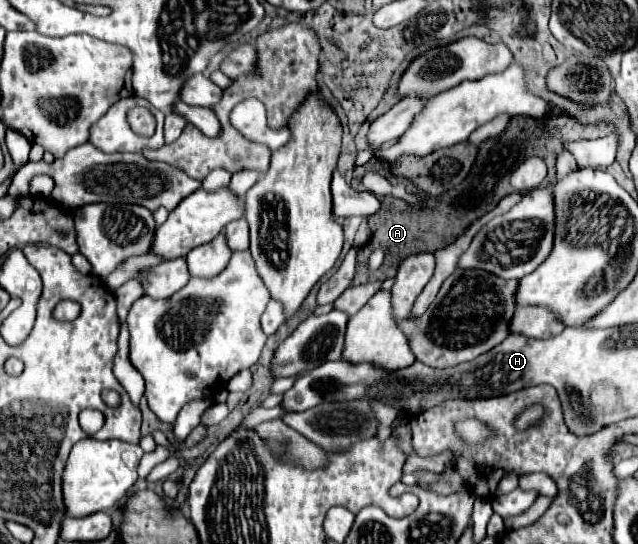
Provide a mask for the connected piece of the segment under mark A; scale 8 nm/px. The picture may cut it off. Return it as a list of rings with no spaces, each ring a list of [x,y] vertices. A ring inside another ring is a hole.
[[[556,109],[554,117],[548,117],[544,127],[538,125],[534,119],[514,117],[508,123],[508,127],[496,139],[492,137],[492,139],[488,139],[480,145],[474,167],[472,167],[470,175],[464,179],[464,183],[460,183],[456,199],[446,199],[446,205],[434,205],[434,199],[428,199],[426,219],[434,219],[434,221],[420,221],[420,207],[406,205],[406,213],[404,213],[402,199],[380,197],[382,209],[374,217],[368,219],[368,227],[370,227],[372,235],[370,235],[370,241],[366,243],[366,247],[358,249],[356,275],[352,279],[352,285],[360,285],[360,283],[366,283],[366,279],[372,279],[372,273],[368,273],[368,259],[364,259],[364,257],[368,257],[374,249],[384,251],[384,263],[382,263],[382,269],[378,271],[378,279],[384,281],[384,279],[390,279],[390,277],[396,275],[398,263],[402,259],[406,259],[408,255],[424,253],[424,251],[434,253],[440,247],[450,245],[458,235],[464,233],[464,227],[468,227],[468,223],[482,217],[486,211],[492,211],[502,197],[506,197],[508,193],[514,191],[508,183],[508,177],[522,163],[522,159],[542,157],[548,165],[548,181],[554,181],[554,177],[556,177],[554,159],[562,151],[562,141],[598,139],[598,137],[604,137],[604,135],[610,135],[608,125],[600,123],[600,125],[582,129],[574,119],[566,117],[558,109]]]

